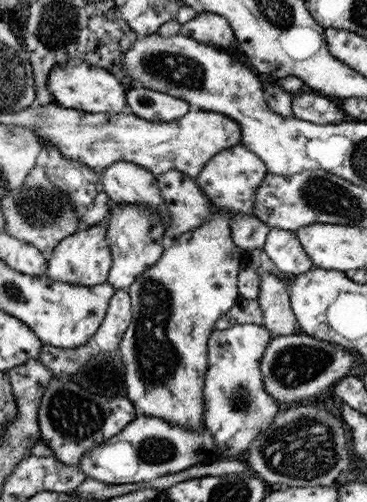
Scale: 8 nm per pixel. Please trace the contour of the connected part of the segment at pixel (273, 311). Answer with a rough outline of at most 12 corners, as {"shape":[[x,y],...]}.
{"shape":[[260,273],[256,301],[271,337],[296,326],[284,283]]}

